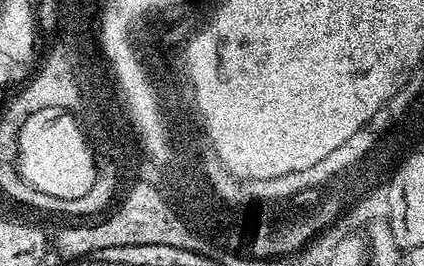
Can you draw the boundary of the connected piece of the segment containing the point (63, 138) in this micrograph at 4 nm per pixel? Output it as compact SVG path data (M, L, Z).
M54 110L36 112L24 120L18 137L18 153L22 155L22 170L26 170L26 178L34 182L35 188L50 190L50 194L59 194L62 198L82 195L82 190L90 186L90 178L94 178L90 155L82 147L82 134L76 132L74 121L58 118Z

